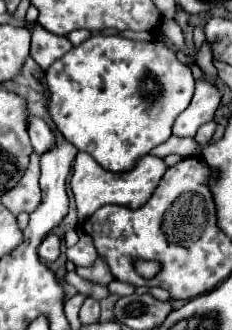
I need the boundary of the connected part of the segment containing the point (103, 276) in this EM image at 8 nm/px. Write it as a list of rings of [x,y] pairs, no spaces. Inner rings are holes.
[[[97,259],[87,269],[77,269],[77,275],[83,277],[83,279],[87,279],[87,281],[91,281],[91,283],[103,285],[103,287],[107,287],[113,281],[113,275],[111,275],[109,267],[105,267],[105,261],[103,259]]]

